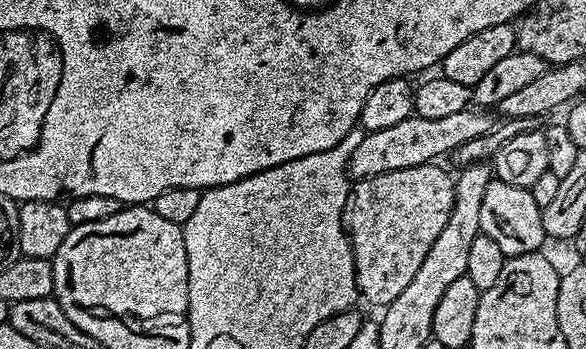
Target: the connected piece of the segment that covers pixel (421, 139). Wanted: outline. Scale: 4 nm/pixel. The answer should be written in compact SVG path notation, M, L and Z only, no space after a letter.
M470 107L463 111L455 111L455 115L447 115L444 119L423 119L416 115L403 119L403 123L395 123L383 131L365 133L363 143L355 147L349 160L347 170L354 182L362 181L375 175L383 175L387 171L403 171L403 167L419 167L436 162L444 153L456 154L463 143L471 143L471 139L479 139L479 135L492 133L495 120L489 111L478 111Z

